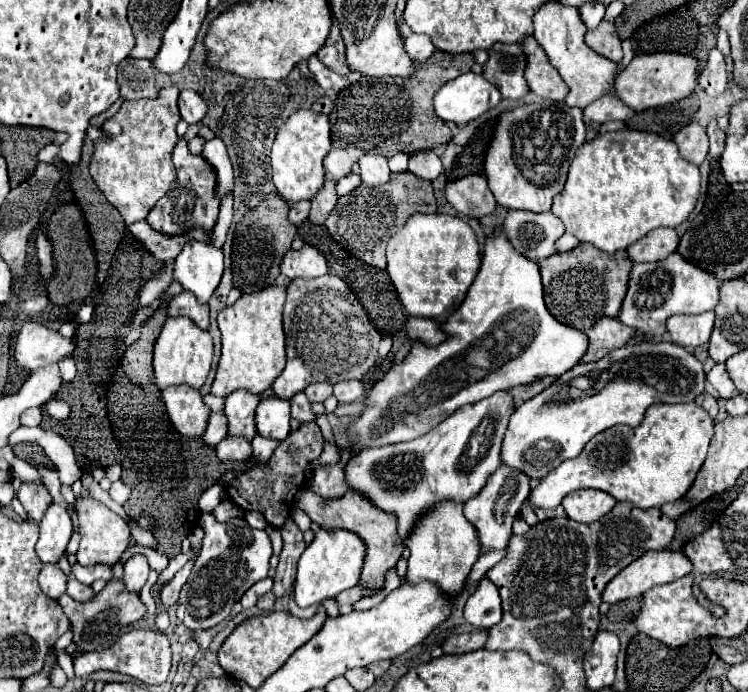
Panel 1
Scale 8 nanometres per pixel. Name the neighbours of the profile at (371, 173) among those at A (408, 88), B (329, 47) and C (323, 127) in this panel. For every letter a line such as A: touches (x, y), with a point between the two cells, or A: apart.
A: touches (372, 153)
B: apart
C: apart

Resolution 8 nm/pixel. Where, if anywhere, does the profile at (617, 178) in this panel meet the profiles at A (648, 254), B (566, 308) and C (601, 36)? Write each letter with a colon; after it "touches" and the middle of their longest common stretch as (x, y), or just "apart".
A: touches (649, 232)
B: touches (601, 250)
C: apart

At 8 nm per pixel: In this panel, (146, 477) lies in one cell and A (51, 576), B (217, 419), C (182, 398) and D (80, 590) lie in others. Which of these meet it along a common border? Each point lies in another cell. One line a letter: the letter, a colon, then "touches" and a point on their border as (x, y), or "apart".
A: apart
B: touches (206, 444)
C: touches (171, 423)
D: apart

